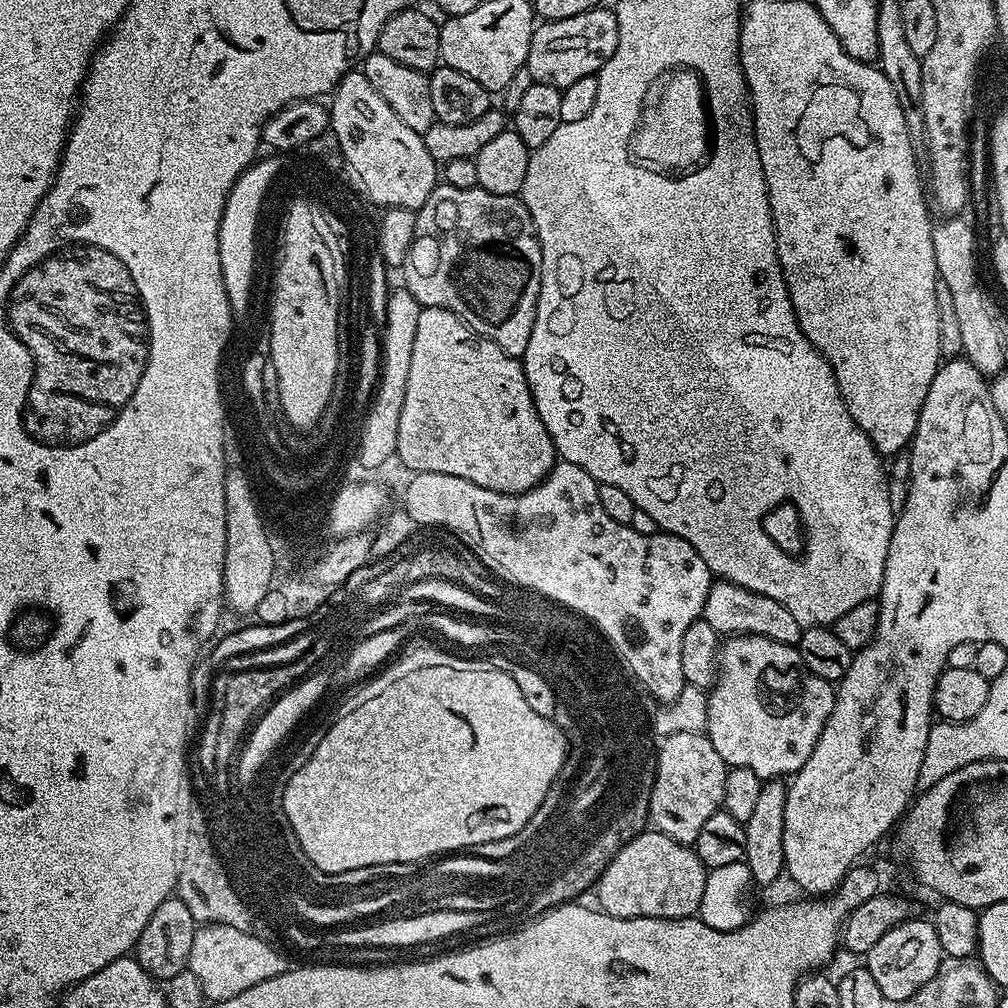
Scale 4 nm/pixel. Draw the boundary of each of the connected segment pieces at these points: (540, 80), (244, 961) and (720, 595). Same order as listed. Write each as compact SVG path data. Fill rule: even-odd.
M601 6L594 10L586 10L586 14L574 14L574 18L558 18L537 23L532 29L530 54L526 66L535 83L561 89L578 82L578 78L595 76L604 69L616 48L618 48L618 18L611 7Z
M205 924L197 927L194 934L187 971L194 973L198 982L202 982L205 1001L215 1002L234 998L234 994L242 994L242 990L250 990L250 986L258 986L258 982L278 978L284 972L284 963L271 949L234 930L234 926Z
M723 578L717 579L706 598L703 620L710 622L714 630L721 634L733 636L761 636L774 642L799 645L802 626L794 614L786 606L774 602L774 598L766 598L764 592L746 590L741 584L732 584Z

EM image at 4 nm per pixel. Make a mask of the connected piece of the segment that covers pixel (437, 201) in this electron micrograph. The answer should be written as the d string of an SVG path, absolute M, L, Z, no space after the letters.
M437 183L436 189L426 198L426 202L416 212L416 225L414 226L414 242L410 246L410 254L406 254L406 262L402 269L403 287L420 303L421 308L441 308L450 310L462 323L468 325L478 335L493 340L502 351L511 356L523 357L526 350L526 342L530 342L530 330L534 330L534 318L536 317L536 303L540 293L542 282L542 250L534 230L534 222L530 210L526 210L523 199L519 195L503 196L502 194L490 194L485 188L459 188L449 184Z

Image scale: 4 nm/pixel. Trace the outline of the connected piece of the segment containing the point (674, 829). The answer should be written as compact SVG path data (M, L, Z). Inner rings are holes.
M703 731L663 737L656 753L656 777L648 803L651 827L680 844L695 845L710 814L721 811L728 770Z

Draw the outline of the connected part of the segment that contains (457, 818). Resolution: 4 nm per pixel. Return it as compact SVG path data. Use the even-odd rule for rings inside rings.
M452 664L449 668L428 668L423 674L407 676L406 682L391 684L383 694L365 696L362 703L354 706L354 710L340 712L339 715L337 715L330 726L330 730L326 730L322 742L318 742L318 750L314 750L314 754L310 754L306 766L302 766L302 770L298 770L298 774L294 774L294 778L290 778L290 782L283 785L284 813L290 822L290 826L294 830L294 834L298 838L298 842L302 846L302 850L306 854L306 858L310 858L310 862L314 862L314 866L318 870L324 870L330 874L342 874L346 870L358 870L362 866L378 866L379 864L390 863L414 863L418 860L436 858L441 854L456 854L461 850L475 850L482 842L494 842L498 838L510 838L510 834L522 830L522 826L526 826L526 822L530 822L530 818L534 818L538 806L542 806L542 802L546 798L551 784L555 782L557 774L562 770L567 756L568 740L564 737L563 730L550 718L546 718L542 714L537 714L537 712L527 704L526 697L522 695L522 690L518 690L518 686L514 683L514 678L510 678L510 674L503 667L495 666L492 670L462 670L456 664Z

